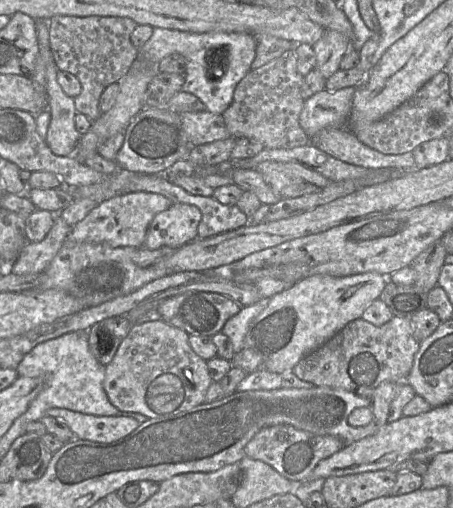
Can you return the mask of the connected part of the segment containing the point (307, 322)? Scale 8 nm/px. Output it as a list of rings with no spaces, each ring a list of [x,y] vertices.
[[[367,272],[345,277],[311,275],[268,298],[266,307],[249,324],[244,348],[261,355],[266,370],[292,371],[305,356],[322,346],[349,322],[362,318],[365,309],[379,299],[387,277]]]

